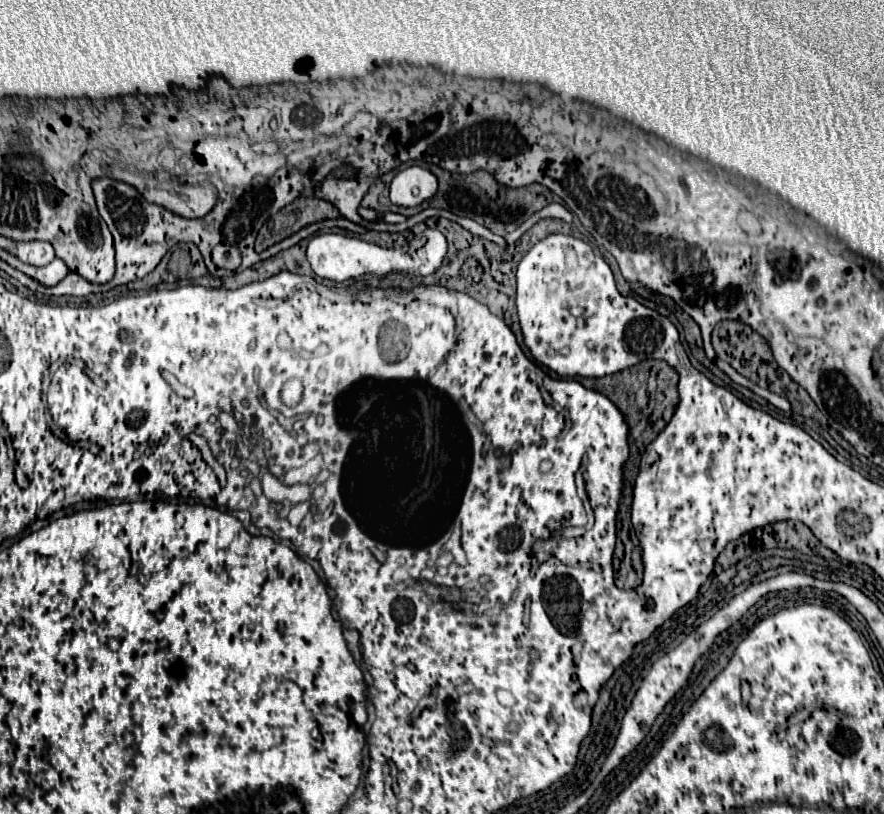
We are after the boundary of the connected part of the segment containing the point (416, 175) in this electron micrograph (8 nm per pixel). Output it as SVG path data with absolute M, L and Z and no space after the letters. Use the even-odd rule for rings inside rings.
M409 166L397 172L389 190L391 190L389 198L393 204L417 206L437 192L437 178L422 166ZM413 188L419 190L417 196L413 196Z

